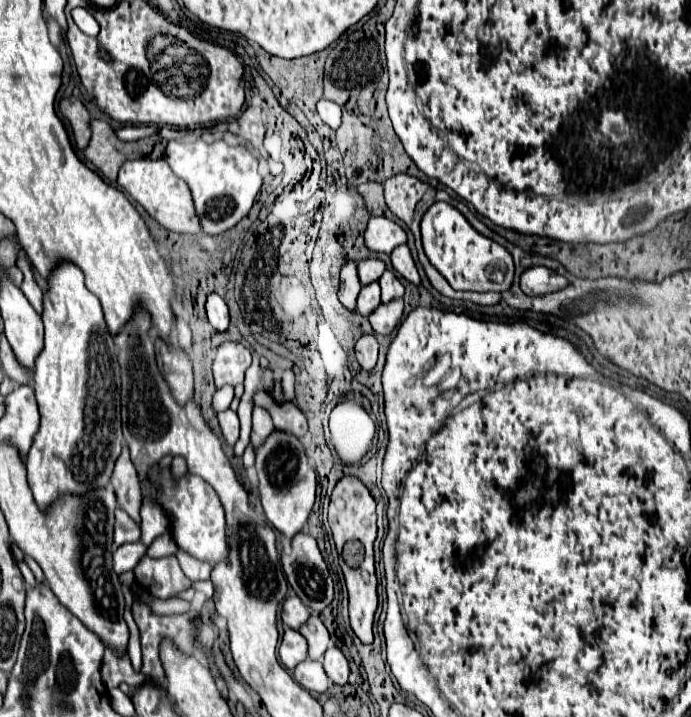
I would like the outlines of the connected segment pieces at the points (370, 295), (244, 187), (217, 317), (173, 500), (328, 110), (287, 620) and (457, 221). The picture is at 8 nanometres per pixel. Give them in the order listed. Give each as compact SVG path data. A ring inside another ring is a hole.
M373 282L369 286L363 286L357 298L357 312L361 316L369 316L377 306L381 304L381 292L379 292L379 284Z
M171 140L165 148L165 160L171 170L183 178L193 194L195 212L201 220L201 230L205 234L223 234L233 228L253 206L259 188L261 174L257 172L257 160L245 146L229 146L223 140L217 142L177 142Z
M209 294L209 298L207 298L207 316L209 316L211 326L217 332L227 330L227 326L229 326L229 308L227 308L227 304L221 296Z
M157 466L149 472L149 478L155 482L161 482L161 492L157 496L157 502L163 504L163 508L171 514L171 526L173 526L173 538L179 548L193 554L199 560L205 562L223 562L227 558L227 540L225 540L225 512L221 508L219 496L201 480L199 476L185 474L179 480L173 480L171 472L165 470L159 474Z
M319 100L317 102L317 112L321 116L321 120L325 124L329 124L333 130L337 130L341 126L341 108L329 100Z
M289 596L283 602L281 618L283 618L283 624L287 624L289 628L299 630L299 626L309 618L309 610L307 606L303 606L303 602L297 596Z
M431 204L421 218L421 234L427 258L453 288L475 292L505 292L511 288L515 274L511 254L497 242L481 236L451 204Z

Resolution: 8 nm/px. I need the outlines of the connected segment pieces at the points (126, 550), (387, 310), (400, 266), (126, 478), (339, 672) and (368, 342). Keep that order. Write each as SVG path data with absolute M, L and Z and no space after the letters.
M141 542L123 544L123 546L115 548L115 552L113 552L113 570L117 574L133 570L135 564L139 562L139 558L145 554L145 550L147 550L147 546L141 544Z
M391 300L389 304L381 304L371 316L369 316L369 322L371 322L371 328L375 334L391 334L399 322L401 322L401 316L403 316L403 300Z
M407 244L403 246L397 246L393 252L391 252L391 264L393 268L411 284L419 284L419 272L417 272L417 266L411 258L411 252L407 248Z
M123 448L121 456L117 458L113 476L111 476L111 486L117 496L117 504L121 510L125 510L137 524L141 522L139 510L141 510L141 484L137 478L137 472L131 464L129 450Z
M337 646L327 648L323 668L325 668L325 672L327 672L327 676L331 678L333 684L347 684L349 662L347 662L347 658L343 656L343 652Z
M365 334L357 340L355 356L357 356L357 362L363 370L373 370L373 366L377 362L377 348L379 348L377 340L371 334Z

